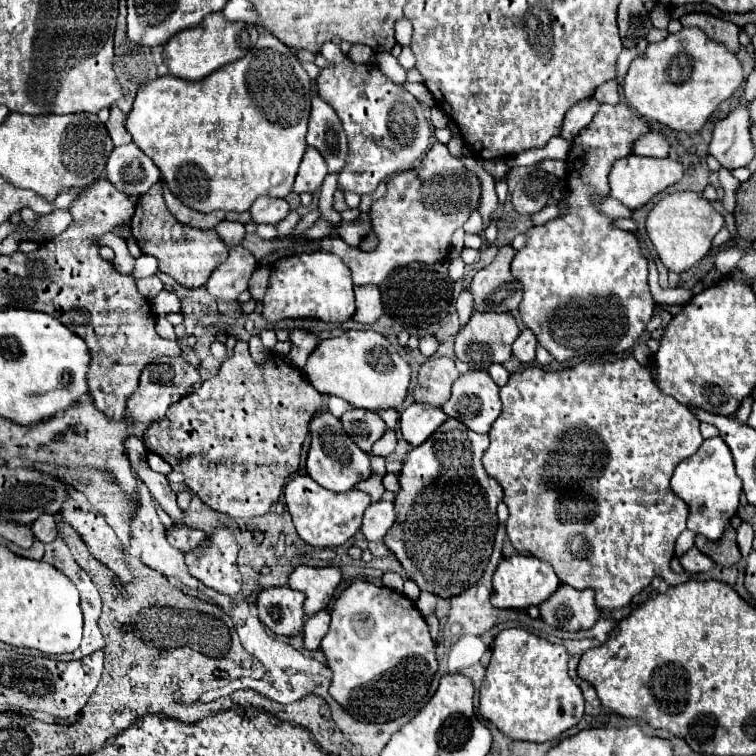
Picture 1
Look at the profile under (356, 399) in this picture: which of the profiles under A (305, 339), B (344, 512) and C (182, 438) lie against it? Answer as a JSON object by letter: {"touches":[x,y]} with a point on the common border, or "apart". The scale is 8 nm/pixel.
{"A":{"touches":[309,355]},"B":"apart","C":{"touches":[314,386]}}

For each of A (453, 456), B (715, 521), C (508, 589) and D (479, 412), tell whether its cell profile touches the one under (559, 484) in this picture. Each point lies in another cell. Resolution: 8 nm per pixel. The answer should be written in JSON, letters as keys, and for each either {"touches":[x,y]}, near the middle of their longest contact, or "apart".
{"A":{"touches":[489,473]},"B":{"touches":[674,492]},"C":{"touches":[550,565]},"D":{"touches":[500,412]}}

